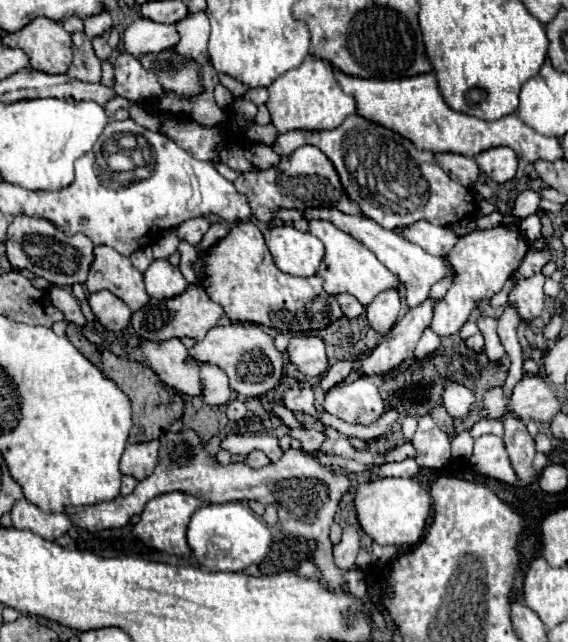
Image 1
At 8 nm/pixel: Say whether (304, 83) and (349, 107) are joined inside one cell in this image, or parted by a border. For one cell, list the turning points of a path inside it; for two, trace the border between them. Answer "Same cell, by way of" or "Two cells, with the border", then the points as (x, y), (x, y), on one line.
Same cell, by way of (325, 89), (332, 96)

